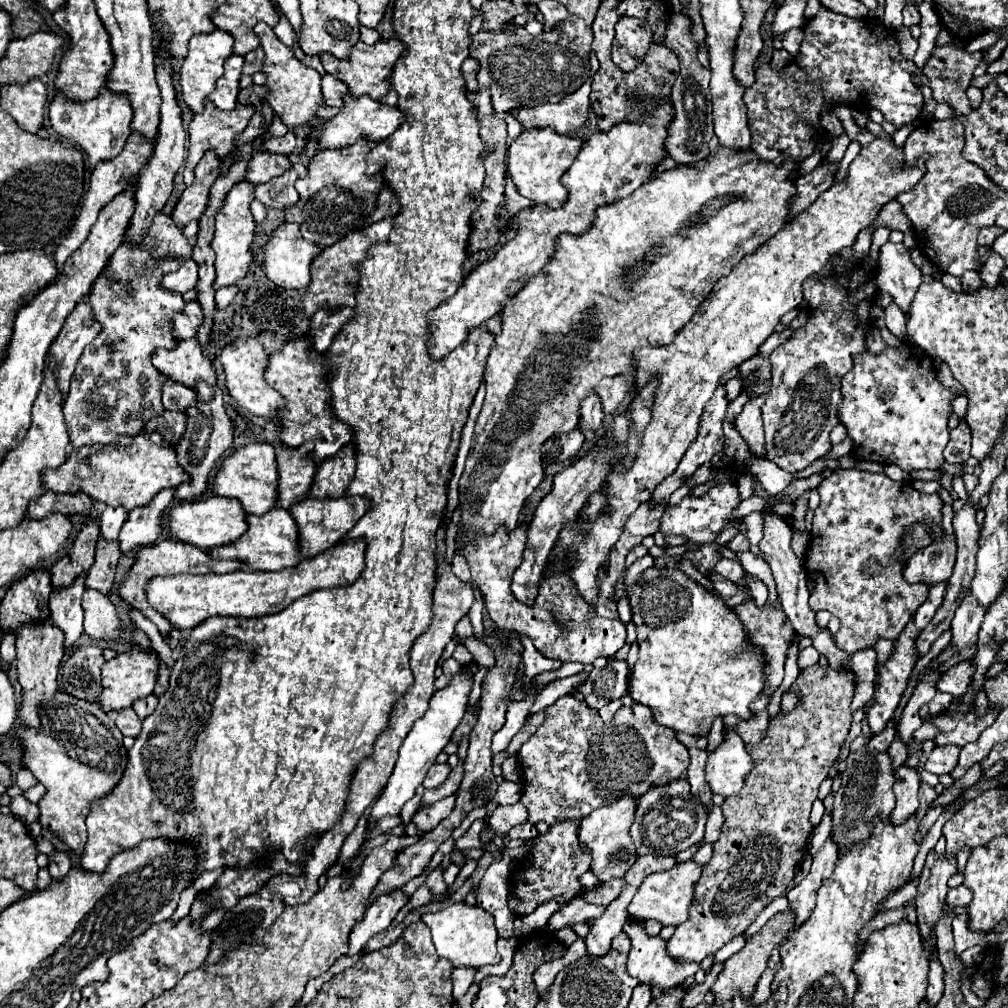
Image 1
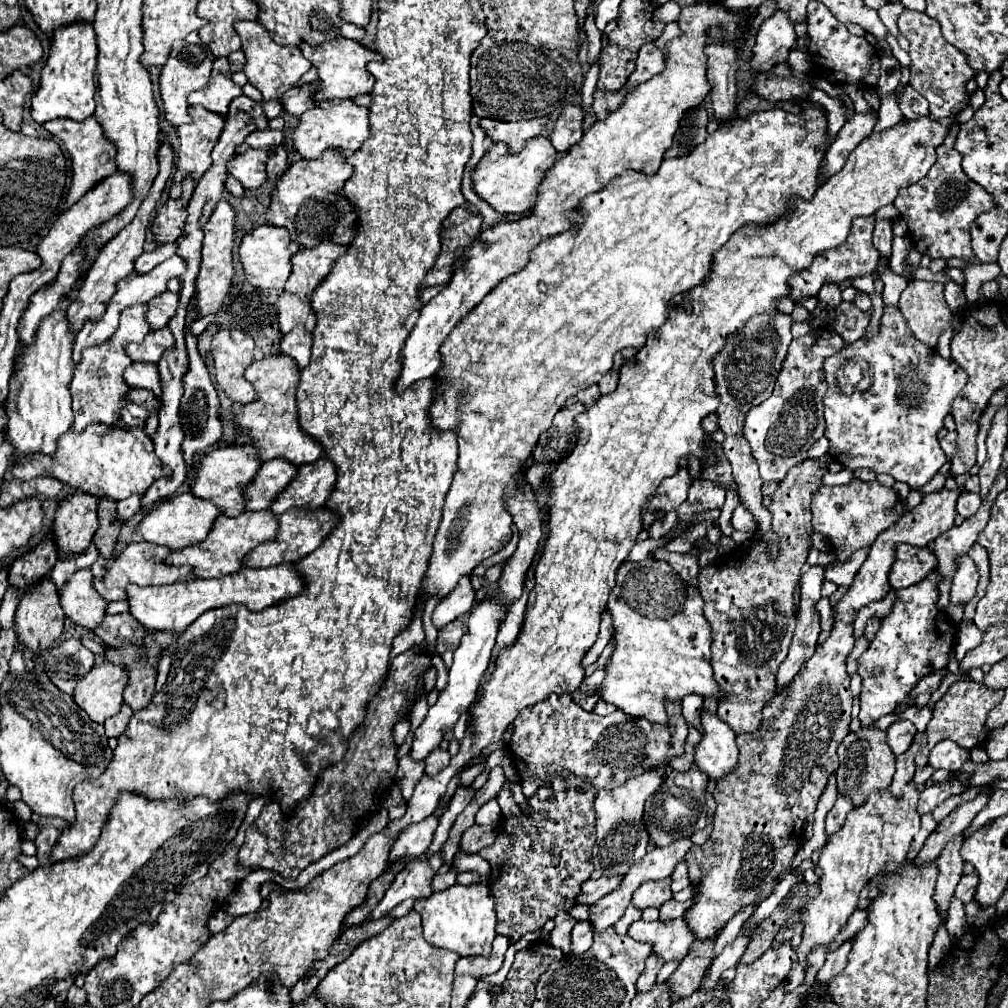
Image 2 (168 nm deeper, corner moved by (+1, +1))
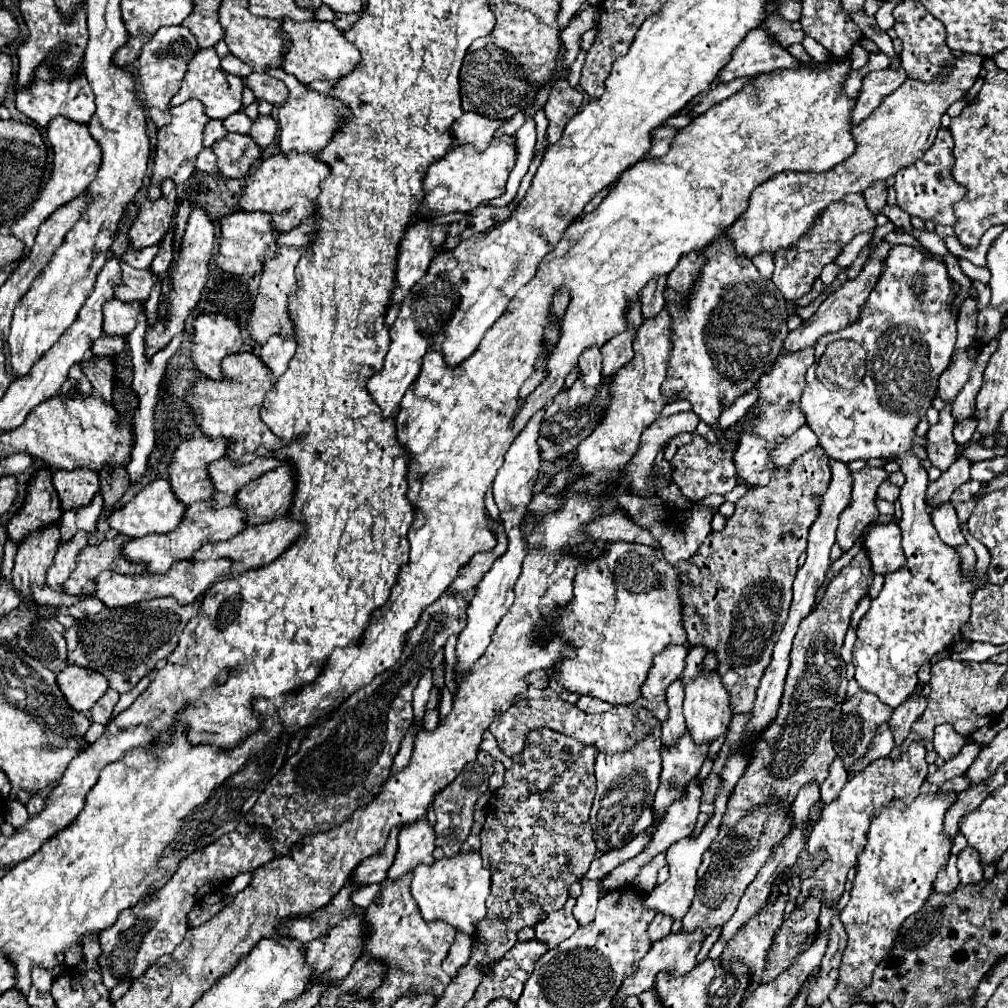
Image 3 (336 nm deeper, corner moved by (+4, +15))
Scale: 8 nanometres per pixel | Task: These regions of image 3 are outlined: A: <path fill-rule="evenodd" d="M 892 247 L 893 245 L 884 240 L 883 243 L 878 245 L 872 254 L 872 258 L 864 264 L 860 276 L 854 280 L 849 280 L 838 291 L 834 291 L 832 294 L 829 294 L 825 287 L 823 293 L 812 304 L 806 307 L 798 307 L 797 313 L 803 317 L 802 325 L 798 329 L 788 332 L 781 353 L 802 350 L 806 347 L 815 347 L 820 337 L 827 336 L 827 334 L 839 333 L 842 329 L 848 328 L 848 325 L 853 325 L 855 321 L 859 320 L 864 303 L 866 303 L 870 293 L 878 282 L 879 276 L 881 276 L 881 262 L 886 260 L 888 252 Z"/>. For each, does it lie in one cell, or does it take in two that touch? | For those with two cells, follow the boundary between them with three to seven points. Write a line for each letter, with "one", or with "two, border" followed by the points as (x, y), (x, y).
A: two, border (828, 293), (816, 310), (803, 320)

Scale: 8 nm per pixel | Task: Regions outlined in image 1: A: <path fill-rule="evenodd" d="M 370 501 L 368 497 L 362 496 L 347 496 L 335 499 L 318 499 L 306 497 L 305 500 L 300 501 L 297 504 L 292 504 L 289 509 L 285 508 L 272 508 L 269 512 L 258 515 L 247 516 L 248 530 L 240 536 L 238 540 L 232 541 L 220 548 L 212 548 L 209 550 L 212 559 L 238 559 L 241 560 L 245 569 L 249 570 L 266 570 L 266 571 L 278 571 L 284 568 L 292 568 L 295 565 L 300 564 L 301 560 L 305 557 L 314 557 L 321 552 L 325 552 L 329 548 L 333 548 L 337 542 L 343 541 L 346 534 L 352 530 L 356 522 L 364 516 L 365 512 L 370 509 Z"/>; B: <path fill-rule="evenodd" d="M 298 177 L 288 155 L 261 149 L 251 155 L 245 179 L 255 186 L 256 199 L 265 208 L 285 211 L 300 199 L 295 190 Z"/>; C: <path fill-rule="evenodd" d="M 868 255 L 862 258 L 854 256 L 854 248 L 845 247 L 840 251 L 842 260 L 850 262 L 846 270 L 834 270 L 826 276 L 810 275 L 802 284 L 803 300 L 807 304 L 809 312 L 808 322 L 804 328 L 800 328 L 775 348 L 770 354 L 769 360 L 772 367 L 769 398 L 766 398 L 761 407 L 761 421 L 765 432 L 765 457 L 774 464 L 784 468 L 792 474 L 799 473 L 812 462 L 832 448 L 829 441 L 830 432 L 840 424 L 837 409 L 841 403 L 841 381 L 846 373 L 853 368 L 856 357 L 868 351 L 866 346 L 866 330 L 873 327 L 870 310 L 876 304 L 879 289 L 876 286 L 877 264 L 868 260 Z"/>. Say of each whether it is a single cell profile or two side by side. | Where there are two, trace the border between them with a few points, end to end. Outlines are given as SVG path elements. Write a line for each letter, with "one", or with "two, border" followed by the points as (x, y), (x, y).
A: two, border (289, 508), (299, 531), (300, 552), (304, 557)
B: two, border (292, 169), (289, 168), (280, 175), (276, 175), (268, 181), (255, 186)
C: one

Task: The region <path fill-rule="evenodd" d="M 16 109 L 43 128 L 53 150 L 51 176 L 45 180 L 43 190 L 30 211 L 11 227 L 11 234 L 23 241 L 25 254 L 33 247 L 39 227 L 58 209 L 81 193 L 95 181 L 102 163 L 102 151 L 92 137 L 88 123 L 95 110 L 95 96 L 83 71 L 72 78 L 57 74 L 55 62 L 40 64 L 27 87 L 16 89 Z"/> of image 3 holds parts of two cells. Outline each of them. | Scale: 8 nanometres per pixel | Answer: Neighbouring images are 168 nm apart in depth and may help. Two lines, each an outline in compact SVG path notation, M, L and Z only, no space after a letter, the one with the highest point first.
M53 60L40 64L31 83L27 87L16 89L16 93L16 109L43 129L47 128L49 121L57 115L88 124L95 110L95 96L83 71L72 78L64 78L57 74Z
M57 115L49 121L47 128L43 131L54 152L51 176L45 180L41 195L34 206L11 227L11 234L23 241L25 254L28 254L33 247L39 227L54 213L54 210L64 206L81 193L87 192L88 186L95 181L102 163L100 145L95 137L92 137L87 123L79 123L68 117Z

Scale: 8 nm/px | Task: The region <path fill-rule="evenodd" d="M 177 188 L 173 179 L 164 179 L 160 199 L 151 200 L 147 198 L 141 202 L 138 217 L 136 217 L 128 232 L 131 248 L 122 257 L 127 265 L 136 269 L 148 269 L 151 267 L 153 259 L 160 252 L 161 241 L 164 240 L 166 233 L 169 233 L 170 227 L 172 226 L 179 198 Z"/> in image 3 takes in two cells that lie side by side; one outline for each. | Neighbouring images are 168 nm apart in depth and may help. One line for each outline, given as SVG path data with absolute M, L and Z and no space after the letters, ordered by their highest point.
M164 179L160 199L147 198L141 202L138 217L128 232L131 248L139 250L164 240L177 210L177 188L173 179Z
M161 242L142 249L129 248L123 254L123 260L127 265L135 267L136 269L148 269L151 267L153 259L160 252Z

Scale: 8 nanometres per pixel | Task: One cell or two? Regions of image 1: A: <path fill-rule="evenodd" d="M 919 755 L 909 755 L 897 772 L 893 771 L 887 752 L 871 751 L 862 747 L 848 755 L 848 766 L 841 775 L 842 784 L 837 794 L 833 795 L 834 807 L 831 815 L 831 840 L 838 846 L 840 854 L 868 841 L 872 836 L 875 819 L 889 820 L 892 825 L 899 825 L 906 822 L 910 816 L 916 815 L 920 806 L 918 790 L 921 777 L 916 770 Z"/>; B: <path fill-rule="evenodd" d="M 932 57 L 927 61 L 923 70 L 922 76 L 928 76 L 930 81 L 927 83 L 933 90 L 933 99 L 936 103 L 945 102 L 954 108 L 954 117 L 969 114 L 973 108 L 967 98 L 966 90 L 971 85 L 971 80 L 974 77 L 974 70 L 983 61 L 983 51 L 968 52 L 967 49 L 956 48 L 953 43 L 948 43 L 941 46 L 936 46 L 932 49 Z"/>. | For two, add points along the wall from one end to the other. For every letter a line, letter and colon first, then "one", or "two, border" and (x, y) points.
A: two, border (895, 772), (892, 785), (892, 791), (895, 796), (894, 806), (889, 813), (888, 819)
B: one

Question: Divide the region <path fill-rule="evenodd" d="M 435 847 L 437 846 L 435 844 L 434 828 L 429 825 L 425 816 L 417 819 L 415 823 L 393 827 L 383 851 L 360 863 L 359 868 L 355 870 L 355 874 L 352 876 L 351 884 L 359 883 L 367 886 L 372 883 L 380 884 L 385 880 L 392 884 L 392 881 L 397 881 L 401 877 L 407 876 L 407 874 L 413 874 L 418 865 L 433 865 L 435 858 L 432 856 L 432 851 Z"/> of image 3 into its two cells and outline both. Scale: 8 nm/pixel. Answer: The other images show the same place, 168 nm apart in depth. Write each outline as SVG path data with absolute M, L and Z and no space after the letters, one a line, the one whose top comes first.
M425 816L415 823L403 824L397 838L396 856L388 869L386 880L392 884L392 881L413 874L418 865L433 865L435 858L432 851L435 847L434 828L429 825Z
M396 826L390 831L386 846L383 851L368 860L362 861L359 868L355 870L352 876L351 884L361 884L367 886L374 883L381 883L386 880L388 869L392 866L397 852L397 838L402 831L403 826Z

